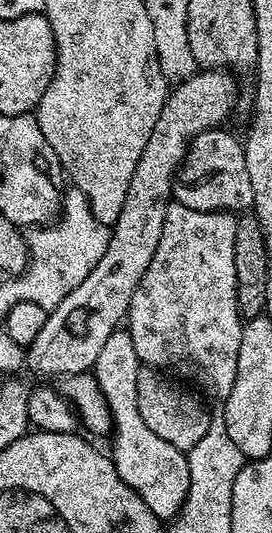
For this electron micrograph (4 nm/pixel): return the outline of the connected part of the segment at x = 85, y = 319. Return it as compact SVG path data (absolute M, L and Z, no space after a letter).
M202 69L169 90L164 111L152 127L152 136L140 151L140 163L132 171L128 195L120 210L120 219L112 226L108 247L100 255L100 263L88 271L88 279L76 287L60 303L49 310L44 325L24 353L24 361L42 379L64 378L70 373L91 372L100 356L108 335L112 335L127 320L132 295L152 263L156 243L164 231L166 206L171 204L176 174L186 160L186 151L196 135L227 124L234 100L238 97L238 81L233 72L224 69Z

